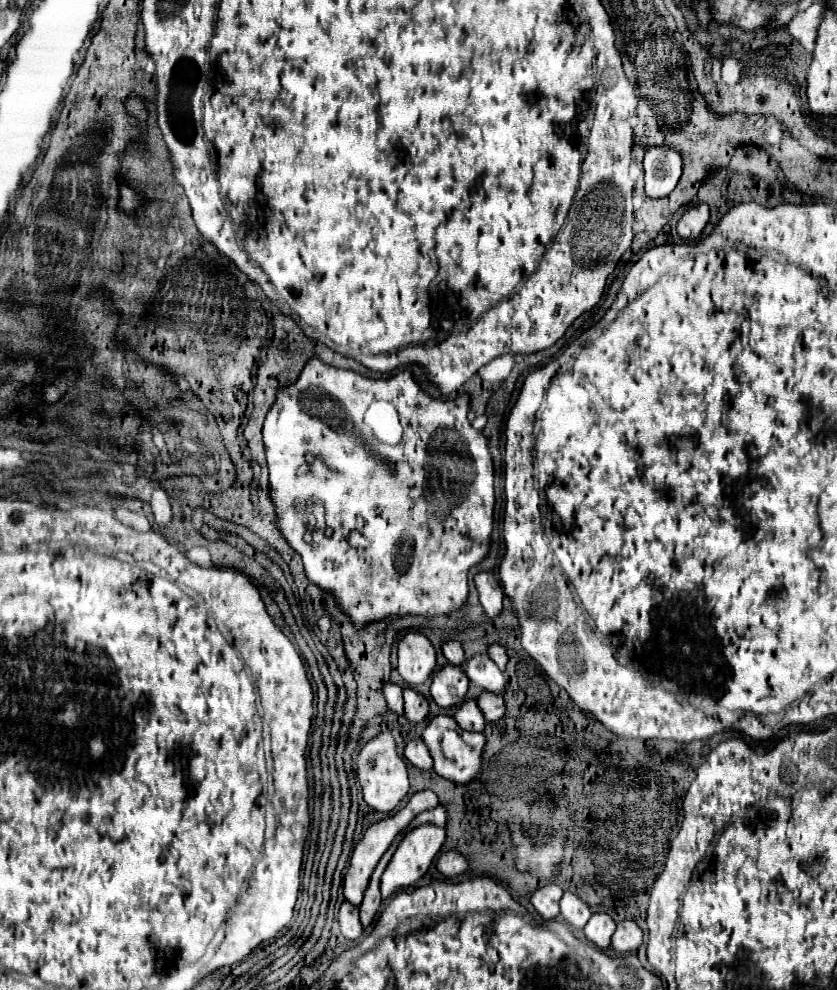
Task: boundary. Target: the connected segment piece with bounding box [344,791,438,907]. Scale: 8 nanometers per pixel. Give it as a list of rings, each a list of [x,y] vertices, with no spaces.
[[[418,791],[418,793],[414,793],[414,795],[410,797],[410,801],[408,801],[406,807],[398,809],[392,817],[382,819],[382,821],[370,825],[370,827],[366,829],[366,833],[364,833],[364,835],[360,837],[360,841],[354,845],[352,859],[350,859],[348,871],[346,871],[346,875],[344,875],[344,899],[346,899],[348,903],[352,903],[352,905],[356,905],[356,907],[360,905],[362,895],[364,895],[364,889],[368,887],[368,877],[372,875],[372,869],[378,865],[380,857],[382,857],[384,851],[390,847],[390,843],[394,841],[394,837],[396,837],[418,813],[422,813],[422,811],[426,811],[426,809],[434,809],[434,807],[438,807],[438,797],[436,797],[436,793],[434,793],[434,791]]]

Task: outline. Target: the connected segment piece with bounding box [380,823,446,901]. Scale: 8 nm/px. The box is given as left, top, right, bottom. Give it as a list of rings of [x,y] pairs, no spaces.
[[[430,823],[430,825],[414,827],[412,831],[408,831],[408,833],[402,837],[398,849],[394,851],[394,855],[392,855],[386,871],[382,873],[382,879],[380,879],[382,899],[384,899],[384,901],[390,899],[400,887],[402,887],[402,889],[404,889],[404,887],[410,887],[410,885],[414,885],[420,877],[424,877],[424,873],[426,873],[428,867],[432,865],[434,857],[438,855],[444,839],[446,839],[446,831],[444,831],[442,827],[438,827],[438,825],[432,825],[432,823]]]

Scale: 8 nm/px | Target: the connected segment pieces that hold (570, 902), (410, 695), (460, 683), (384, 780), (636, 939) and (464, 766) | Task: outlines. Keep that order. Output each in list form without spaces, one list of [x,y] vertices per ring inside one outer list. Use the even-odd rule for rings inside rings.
[[[564,893],[564,897],[560,899],[560,915],[564,917],[564,921],[568,925],[572,925],[576,929],[584,929],[584,925],[592,917],[588,905],[584,901],[580,901],[574,893]]]
[[[410,687],[402,689],[402,695],[404,695],[404,717],[412,723],[424,721],[428,715],[428,701]]]
[[[444,665],[438,669],[430,683],[430,695],[438,707],[458,705],[468,691],[468,677],[462,667]]]
[[[386,731],[378,733],[368,743],[364,743],[364,747],[360,749],[358,759],[356,759],[356,775],[358,775],[358,781],[362,785],[362,797],[364,797],[366,805],[376,809],[376,811],[382,811],[382,813],[388,813],[394,807],[398,807],[410,789],[406,763],[398,755],[392,735]]]
[[[624,919],[618,923],[616,933],[612,935],[612,947],[616,953],[632,953],[642,945],[642,929],[634,923],[634,919]]]
[[[436,715],[430,719],[426,729],[422,731],[422,741],[426,743],[432,761],[434,761],[434,771],[442,775],[444,779],[450,779],[454,783],[468,783],[474,779],[474,775],[482,767],[482,749],[484,749],[484,735],[482,733],[472,733],[464,731],[452,721],[450,715]]]

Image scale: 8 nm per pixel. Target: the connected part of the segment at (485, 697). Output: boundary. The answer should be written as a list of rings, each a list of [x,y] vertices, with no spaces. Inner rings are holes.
[[[482,693],[476,699],[476,703],[478,703],[478,709],[482,711],[482,715],[484,715],[486,721],[498,721],[506,713],[504,699],[500,695],[496,695],[496,693]]]

